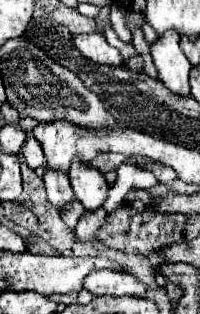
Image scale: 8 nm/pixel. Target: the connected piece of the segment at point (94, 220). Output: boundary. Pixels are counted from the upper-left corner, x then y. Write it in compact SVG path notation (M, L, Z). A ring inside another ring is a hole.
M98 208L98 212L84 212L76 226L76 236L80 242L98 242L98 230L106 222L104 208Z

